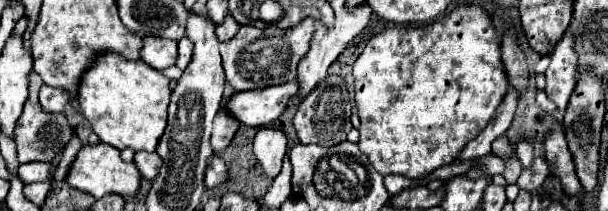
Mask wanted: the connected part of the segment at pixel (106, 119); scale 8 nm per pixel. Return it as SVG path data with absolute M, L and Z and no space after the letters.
M114 52L96 54L92 62L94 64L88 70L84 70L80 84L78 84L78 104L80 104L84 118L92 124L92 130L98 134L102 142L118 150L128 146L134 152L140 152L140 150L154 152L166 128L166 108L170 102L170 88L168 88L170 80L162 72L146 66L142 60L126 60L122 58L122 54L114 54Z

